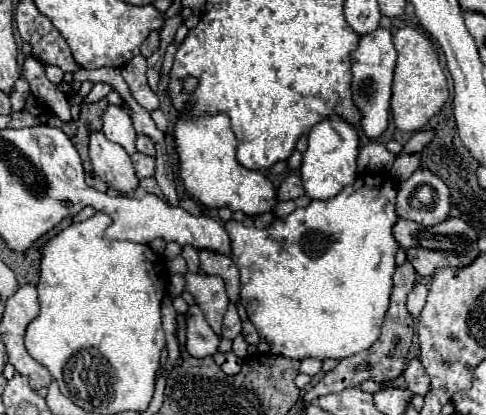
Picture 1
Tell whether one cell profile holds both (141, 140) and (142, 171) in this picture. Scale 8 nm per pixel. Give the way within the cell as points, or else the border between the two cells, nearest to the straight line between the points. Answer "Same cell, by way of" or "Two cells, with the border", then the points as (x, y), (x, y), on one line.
Two cells, with the border (135, 152), (144, 153), (144, 155), (149, 155), (150, 157), (155, 158)

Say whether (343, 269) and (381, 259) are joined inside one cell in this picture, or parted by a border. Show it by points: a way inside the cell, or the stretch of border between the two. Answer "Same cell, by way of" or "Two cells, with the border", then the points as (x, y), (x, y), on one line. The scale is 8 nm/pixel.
Same cell, by way of (386, 272)

